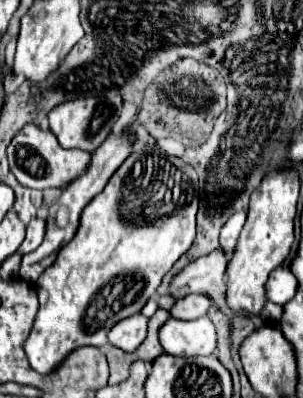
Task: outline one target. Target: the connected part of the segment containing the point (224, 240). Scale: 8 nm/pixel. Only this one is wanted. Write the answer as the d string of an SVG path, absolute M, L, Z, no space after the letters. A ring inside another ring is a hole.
M240 211L240 213L234 213L234 215L226 221L226 225L222 227L220 247L224 249L224 253L226 253L228 257L232 257L232 251L234 251L234 247L236 247L236 241L238 241L238 235L240 235L242 227L244 227L244 221L246 221L246 213Z

